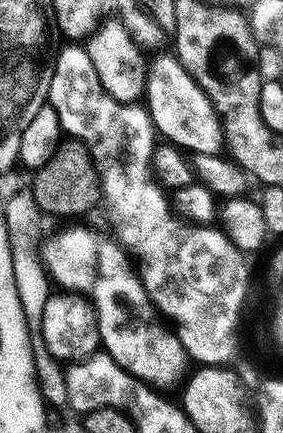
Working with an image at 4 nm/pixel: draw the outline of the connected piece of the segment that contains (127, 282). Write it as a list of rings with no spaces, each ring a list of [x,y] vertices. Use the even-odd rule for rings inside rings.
[[[106,239],[101,245],[99,280],[93,284],[91,304],[93,314],[97,317],[97,335],[100,348],[102,350],[106,349],[104,352],[107,356],[115,359],[115,363],[119,363],[119,367],[127,370],[132,377],[138,377],[146,385],[165,391],[168,385],[175,384],[177,380],[180,382],[186,376],[185,361],[187,362],[187,354],[181,345],[181,341],[178,339],[176,332],[166,324],[161,314],[158,313],[157,306],[149,298],[144,283],[135,272],[134,262],[125,252],[124,247],[116,240]]]

